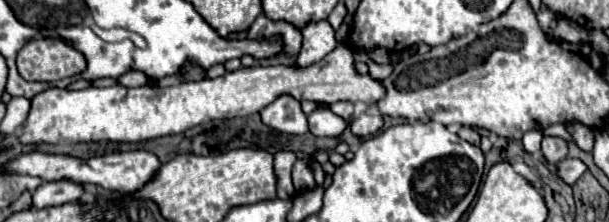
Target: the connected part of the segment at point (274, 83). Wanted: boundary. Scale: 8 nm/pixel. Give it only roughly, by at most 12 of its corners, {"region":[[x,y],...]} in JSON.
{"region":[[349,46],[167,88],[49,88],[21,144],[139,142],[279,96],[377,104]]}

